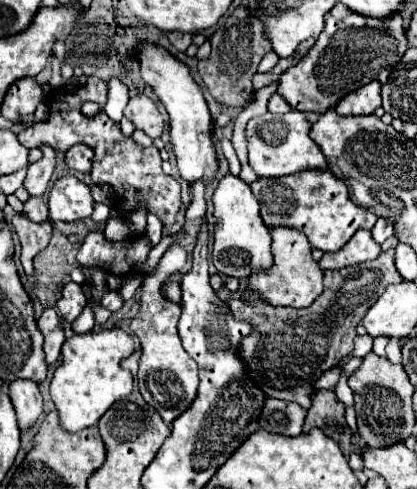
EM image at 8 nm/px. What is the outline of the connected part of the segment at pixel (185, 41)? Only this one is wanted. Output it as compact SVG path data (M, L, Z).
M173 31L173 33L167 33L169 41L173 43L175 49L179 51L185 51L189 45L191 45L191 35L189 33L179 33L179 31Z

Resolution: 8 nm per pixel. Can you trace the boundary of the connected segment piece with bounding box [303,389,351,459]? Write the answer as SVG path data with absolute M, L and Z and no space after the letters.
M317 391L313 395L313 405L307 411L303 433L309 433L313 427L321 427L327 437L339 443L343 455L349 459L349 437L351 429L345 421L345 405L337 399L335 391Z

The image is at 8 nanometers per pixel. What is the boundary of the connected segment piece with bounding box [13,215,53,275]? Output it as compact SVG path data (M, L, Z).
M15 215L13 217L13 227L19 235L23 253L21 253L21 263L27 275L33 273L33 257L43 251L49 245L51 239L51 225L45 223L33 223L25 215Z

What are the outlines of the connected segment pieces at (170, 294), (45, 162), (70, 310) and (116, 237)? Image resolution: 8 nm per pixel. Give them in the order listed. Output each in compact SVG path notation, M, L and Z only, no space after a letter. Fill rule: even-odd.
M169 281L165 283L165 297L177 305L181 305L181 283L179 281Z
M39 145L39 149L43 151L43 159L29 165L27 177L25 177L25 183L23 183L23 187L27 189L27 193L31 197L43 197L43 193L49 185L51 173L55 169L55 151L53 151L53 147Z
M65 283L65 287L61 289L61 299L57 301L57 309L61 311L65 321L75 321L81 311L85 309L85 295L83 295L83 287L77 283Z
M107 219L107 227L105 227L105 235L113 241L121 241L121 239L129 239L131 229L123 219Z

